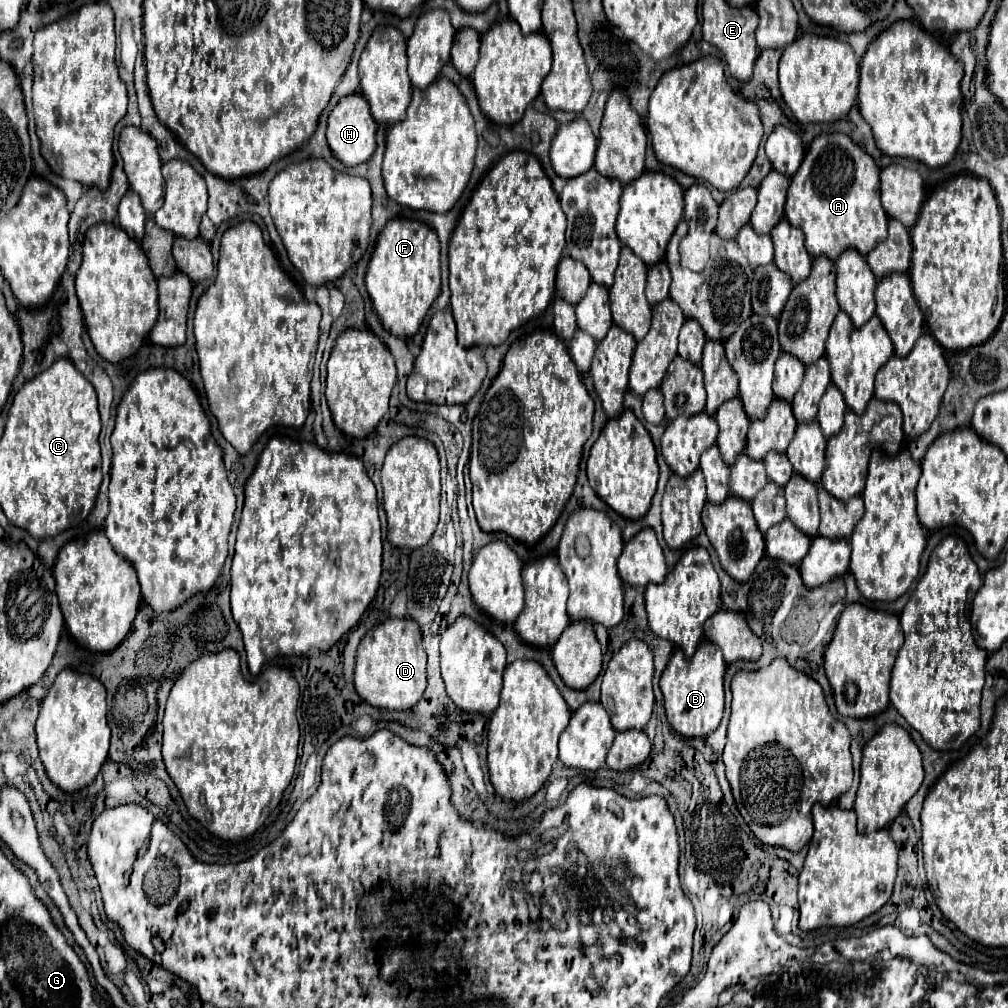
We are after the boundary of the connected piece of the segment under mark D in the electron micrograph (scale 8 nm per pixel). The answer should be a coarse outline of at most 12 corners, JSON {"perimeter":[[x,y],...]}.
{"perimeter":[[412,618],[362,638],[354,686],[376,708],[408,710],[426,690]]}

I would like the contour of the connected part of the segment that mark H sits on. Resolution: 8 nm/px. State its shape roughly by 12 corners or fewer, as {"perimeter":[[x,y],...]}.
{"perimeter":[[362,94],[328,116],[328,146],[346,166],[376,148],[376,120]]}

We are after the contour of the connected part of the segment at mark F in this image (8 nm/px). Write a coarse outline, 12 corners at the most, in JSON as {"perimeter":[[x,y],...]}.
{"perimeter":[[390,220],[366,288],[382,326],[412,338],[440,294],[440,242]]}

